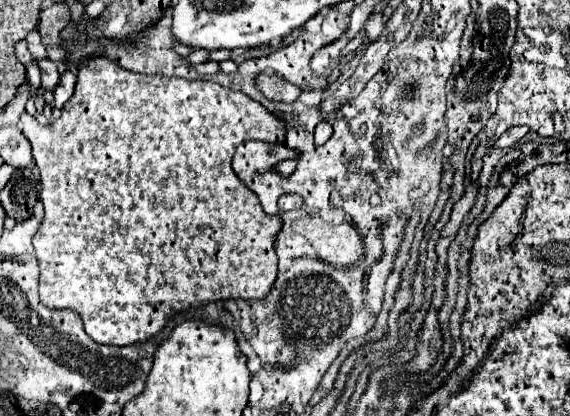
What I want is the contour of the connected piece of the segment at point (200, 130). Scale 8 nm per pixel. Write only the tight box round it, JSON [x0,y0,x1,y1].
[20,58,286,346]

